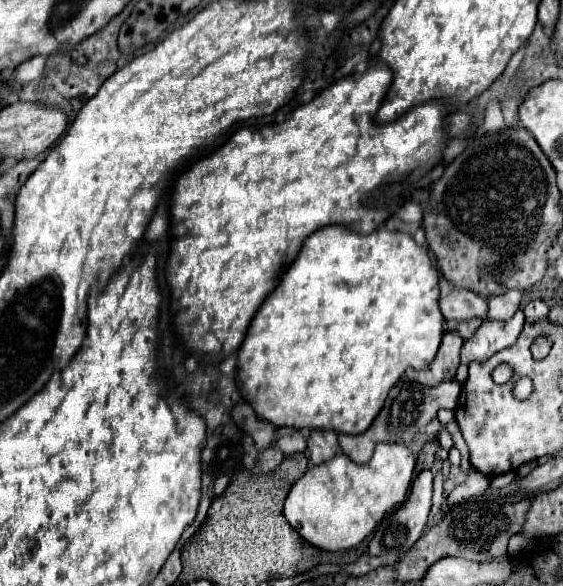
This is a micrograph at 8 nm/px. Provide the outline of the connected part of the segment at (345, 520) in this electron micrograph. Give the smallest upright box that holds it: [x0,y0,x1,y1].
[284,444,416,552]

